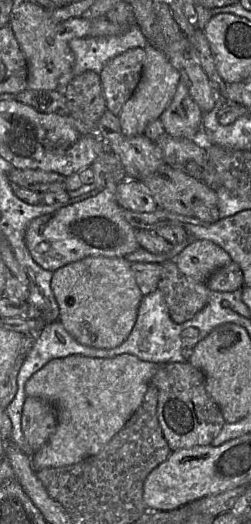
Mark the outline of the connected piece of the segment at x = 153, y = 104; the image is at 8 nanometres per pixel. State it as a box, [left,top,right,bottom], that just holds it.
[118,43,181,137]

